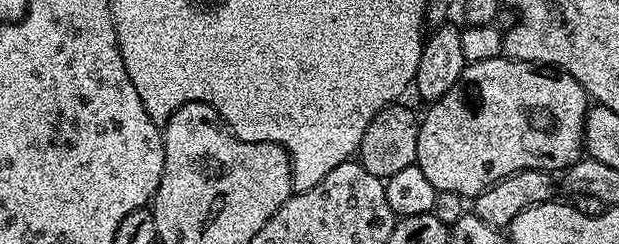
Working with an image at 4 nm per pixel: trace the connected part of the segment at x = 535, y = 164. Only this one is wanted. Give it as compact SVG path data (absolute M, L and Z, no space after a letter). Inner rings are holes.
M498 57L487 61L469 63L463 69L459 81L448 91L443 98L428 108L429 112L420 120L419 149L417 150L417 162L419 169L423 169L423 177L431 181L431 185L439 191L455 193L462 197L476 197L479 193L486 191L491 185L495 185L500 179L506 179L517 171L548 171L550 173L561 173L573 166L578 159L582 158L585 151L585 114L589 112L591 100L586 95L583 85L575 81L575 77L566 75L556 69L542 69L532 63L521 63L517 59L506 59Z

